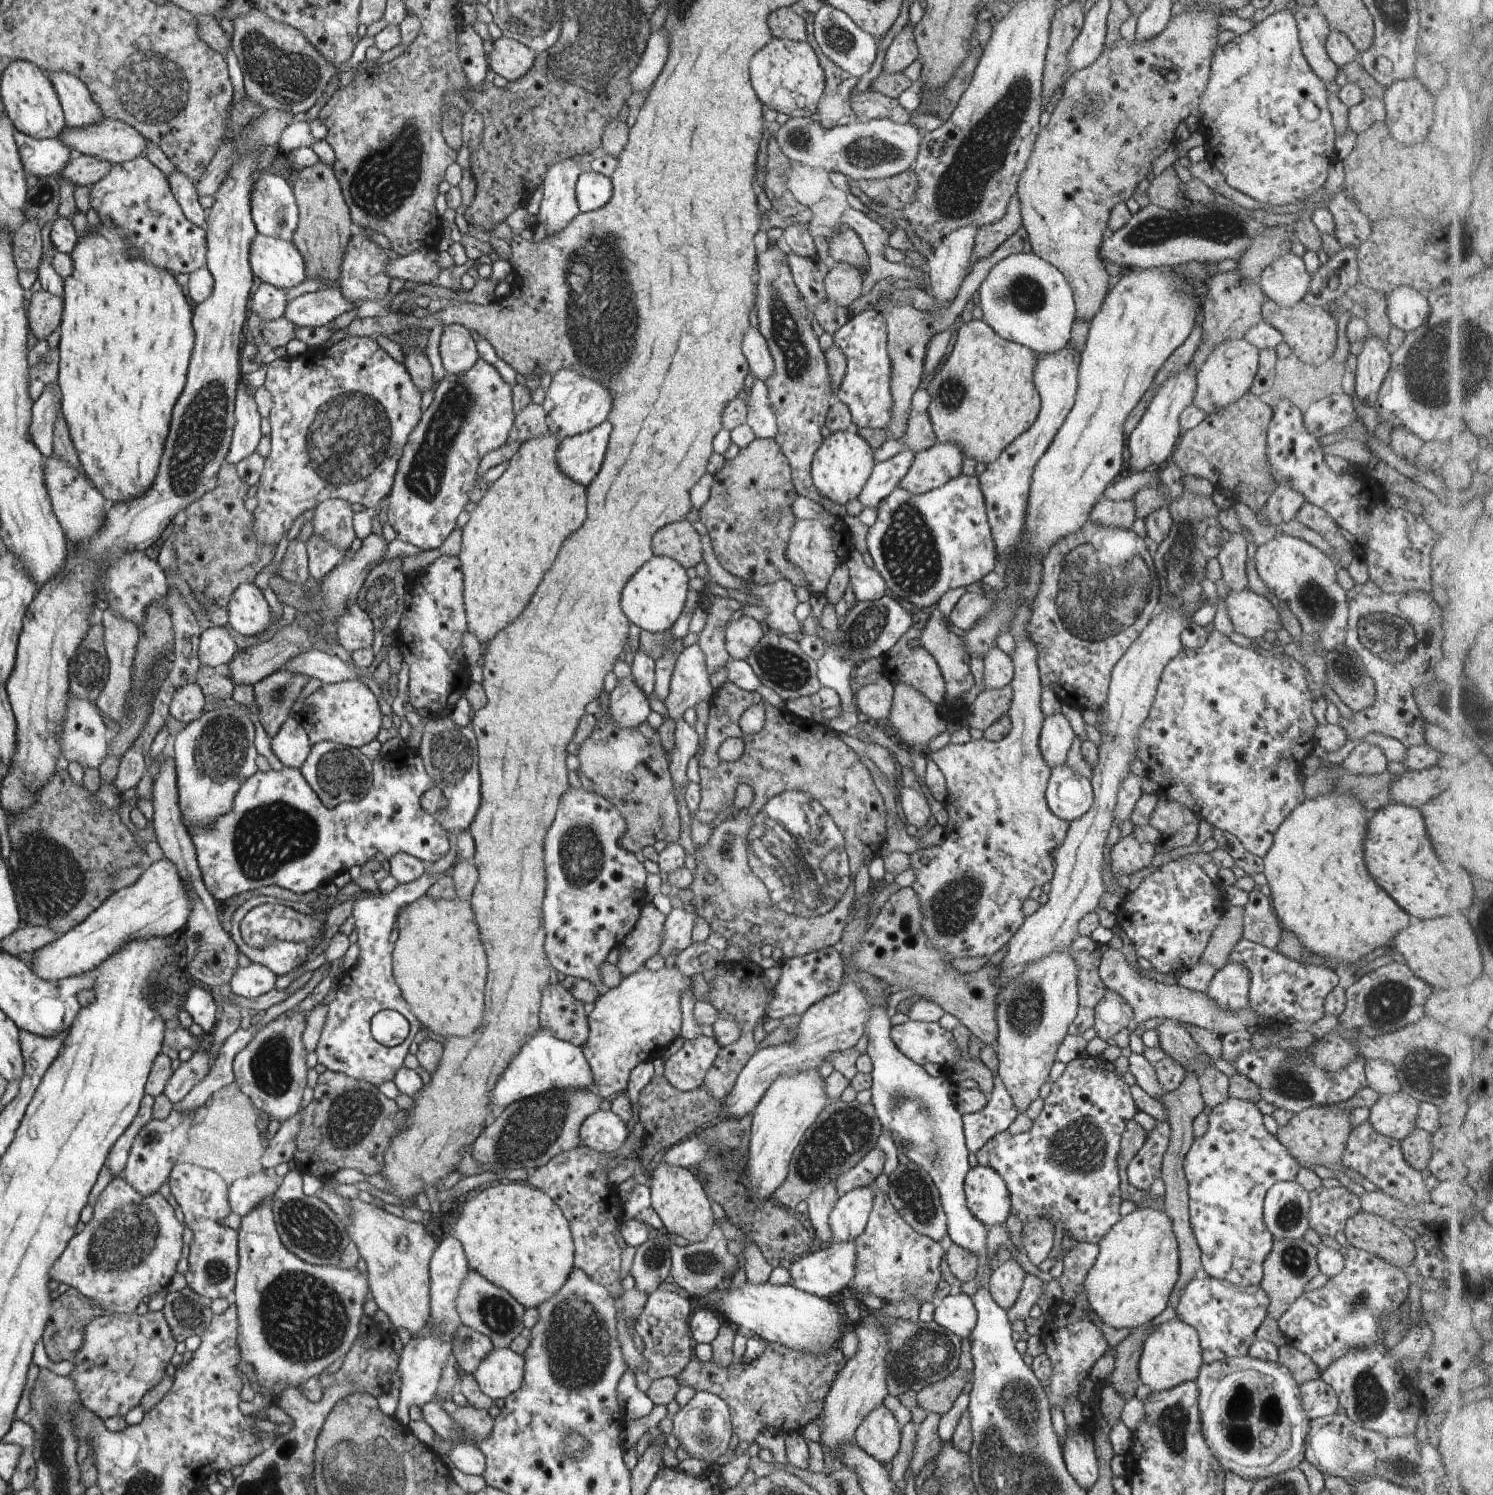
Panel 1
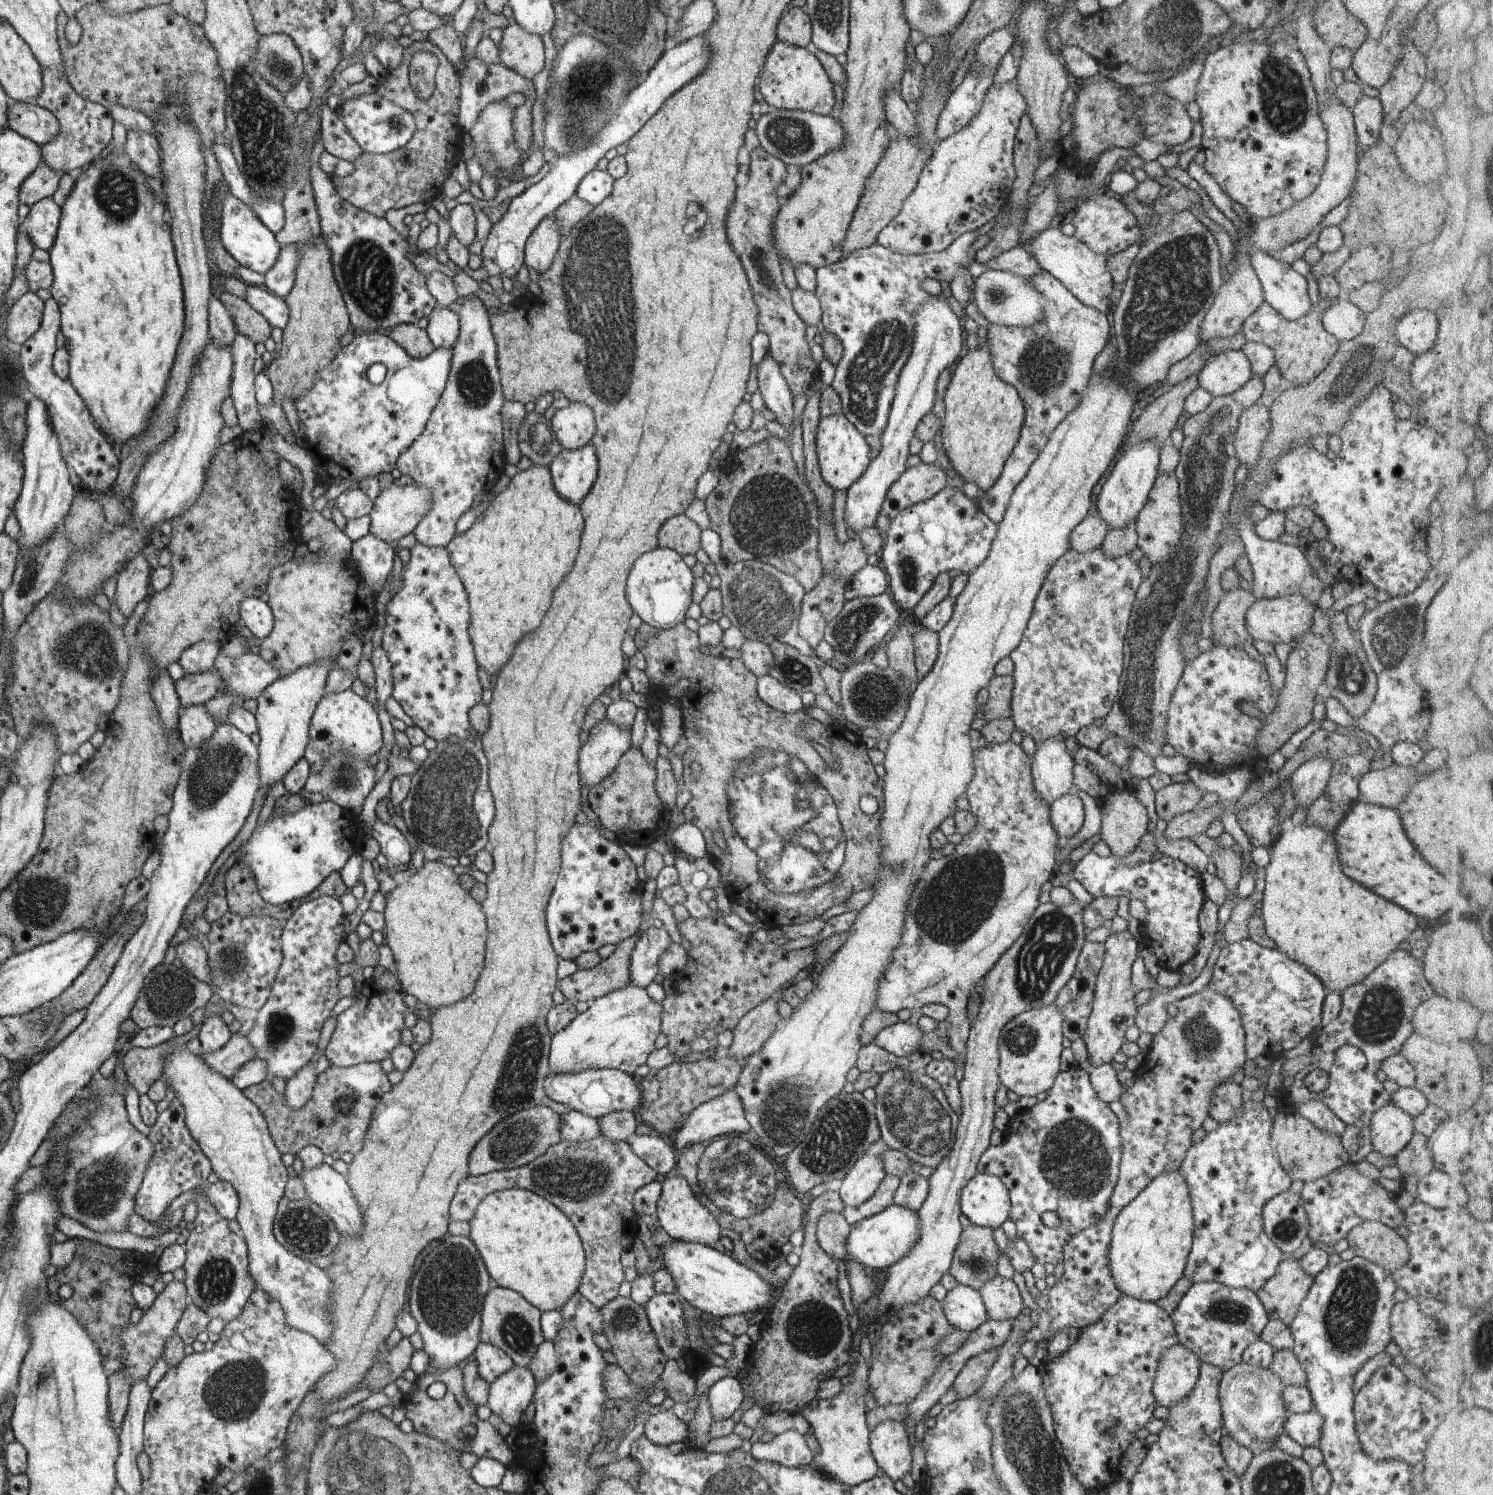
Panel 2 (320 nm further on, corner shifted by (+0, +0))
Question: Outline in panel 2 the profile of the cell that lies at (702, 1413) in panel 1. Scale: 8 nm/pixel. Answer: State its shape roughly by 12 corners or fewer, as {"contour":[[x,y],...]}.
{"contour":[[725,1377],[708,1392],[714,1420],[732,1417],[744,1405],[744,1387]]}

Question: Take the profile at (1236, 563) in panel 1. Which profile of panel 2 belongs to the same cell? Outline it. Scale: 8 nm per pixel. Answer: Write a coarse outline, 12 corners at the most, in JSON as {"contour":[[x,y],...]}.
{"contour":[[1241,587],[1212,614],[1214,644],[1244,647],[1246,612],[1256,600]]}

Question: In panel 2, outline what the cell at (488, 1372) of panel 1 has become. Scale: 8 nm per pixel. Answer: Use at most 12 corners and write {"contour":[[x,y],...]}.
{"contour":[[515,1365],[489,1384],[487,1406],[517,1427],[536,1382]]}

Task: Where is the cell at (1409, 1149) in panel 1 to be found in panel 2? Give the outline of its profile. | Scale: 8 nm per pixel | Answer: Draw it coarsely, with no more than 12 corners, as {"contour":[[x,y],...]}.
{"contour":[[1415,1132],[1395,1158],[1401,1174],[1434,1169],[1429,1138]]}

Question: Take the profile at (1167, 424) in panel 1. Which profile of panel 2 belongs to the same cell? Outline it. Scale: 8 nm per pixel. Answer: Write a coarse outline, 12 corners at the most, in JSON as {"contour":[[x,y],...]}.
{"contour":[[1161,447],[1124,451],[1096,498],[1110,529],[1136,521],[1159,474]]}

